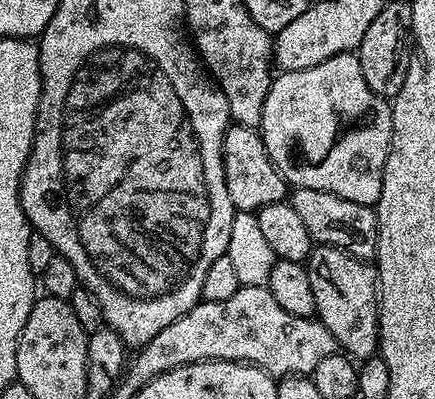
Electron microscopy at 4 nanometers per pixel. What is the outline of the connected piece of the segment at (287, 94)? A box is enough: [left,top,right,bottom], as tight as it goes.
[260,53,392,206]

